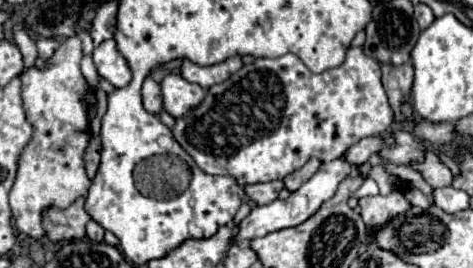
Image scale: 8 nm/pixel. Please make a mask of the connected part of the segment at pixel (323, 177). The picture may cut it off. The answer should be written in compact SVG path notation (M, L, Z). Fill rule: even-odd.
M337 157L335 161L329 161L329 163L323 163L319 167L319 171L309 179L305 181L297 191L293 191L289 195L289 199L277 199L269 205L261 205L261 207L253 207L251 213L241 221L237 223L239 225L239 233L235 235L235 243L241 243L241 241L251 241L255 237L263 237L271 231L279 231L279 229L285 229L285 227L295 227L299 223L303 223L305 219L309 219L319 207L323 201L331 199L337 191L337 185L351 173L351 163L345 159L345 157Z

